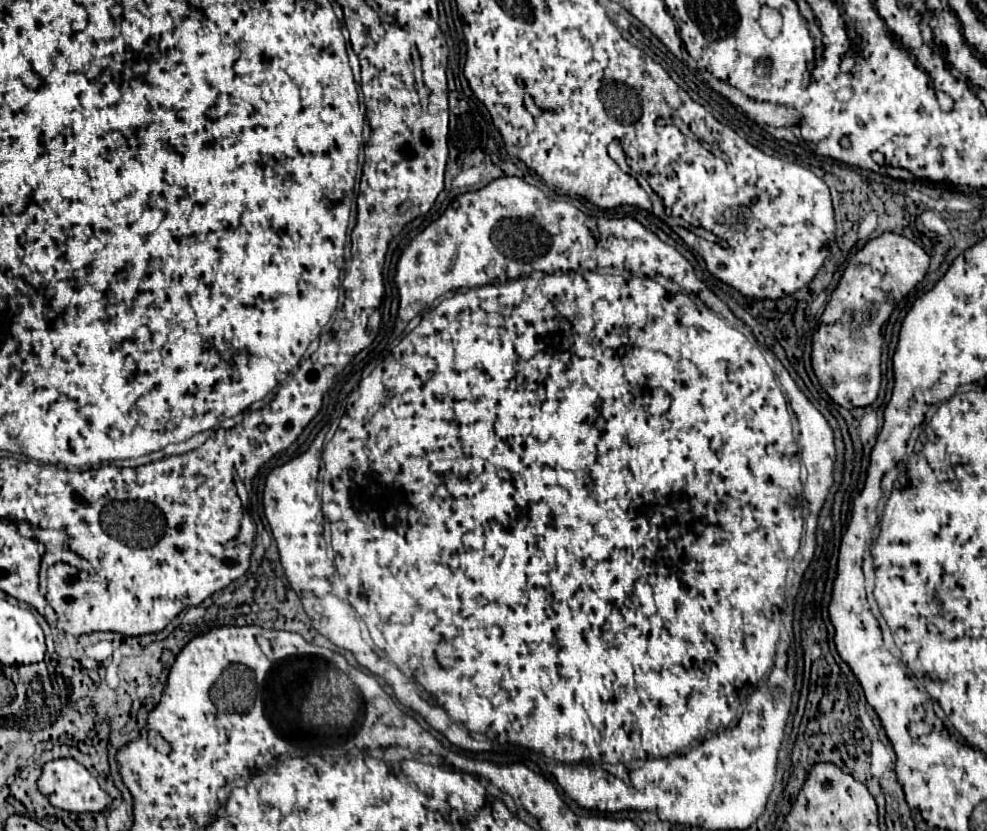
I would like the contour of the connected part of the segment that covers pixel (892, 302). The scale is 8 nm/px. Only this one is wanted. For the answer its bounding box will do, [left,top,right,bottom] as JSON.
[811,233,929,409]

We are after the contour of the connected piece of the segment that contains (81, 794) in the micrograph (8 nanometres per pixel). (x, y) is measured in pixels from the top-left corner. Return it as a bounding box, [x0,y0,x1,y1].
[39,759,111,813]

